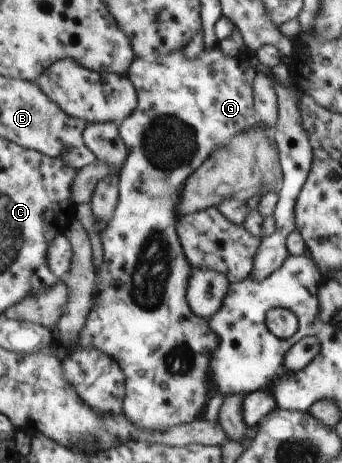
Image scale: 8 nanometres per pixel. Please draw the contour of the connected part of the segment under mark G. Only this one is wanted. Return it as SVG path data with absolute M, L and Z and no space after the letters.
M213 47L206 50L196 57L189 59L182 50L181 52L173 52L166 56L160 56L153 63L146 59L136 58L135 63L130 67L127 75L131 81L136 84L138 91L138 106L134 113L127 119L124 119L120 126L120 134L129 150L126 162L120 171L120 194L119 201L114 213L114 218L109 222L106 230L102 233L101 243L103 249L103 261L97 269L97 294L94 300L94 306L86 321L86 327L80 331L78 335L77 350L99 350L110 355L122 367L126 375L126 401L124 414L128 420L141 430L149 430L151 432L166 432L175 426L185 426L193 422L197 422L201 417L201 413L206 411L207 396L213 395L211 386L211 363L214 353L218 350L220 335L212 330L212 325L208 319L198 316L188 302L188 288L190 287L190 279L192 278L193 265L186 256L186 251L182 246L180 235L178 234L178 226L182 221L182 217L178 212L178 208L182 203L181 195L183 187L194 174L214 153L214 151L227 142L231 138L240 134L242 131L248 130L253 126L261 123L258 111L255 107L254 79L258 77L258 72L254 65L250 62L250 55L241 53L234 57L225 57L221 53L221 49Z

